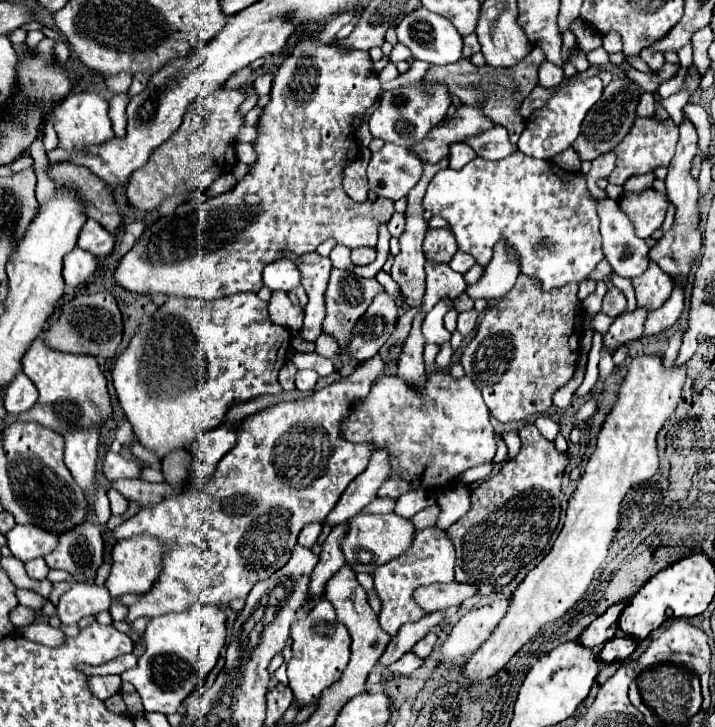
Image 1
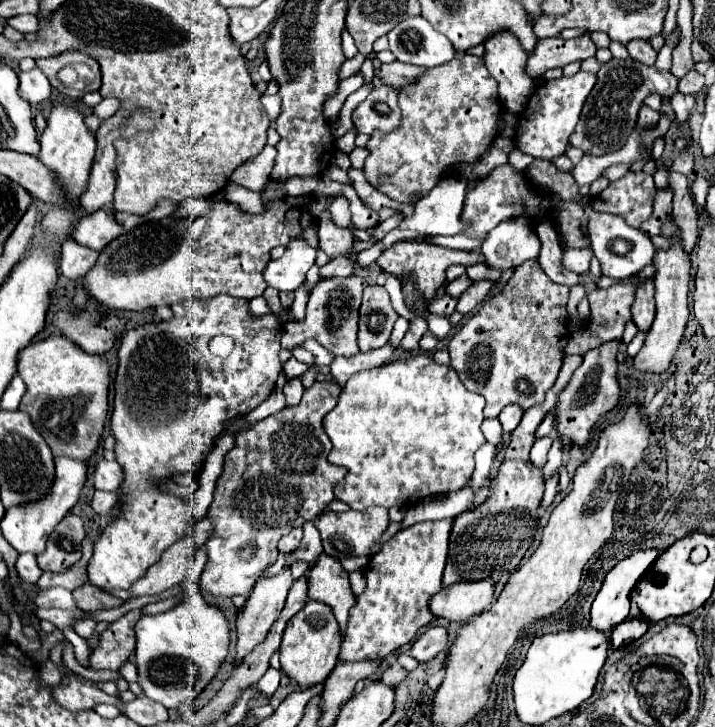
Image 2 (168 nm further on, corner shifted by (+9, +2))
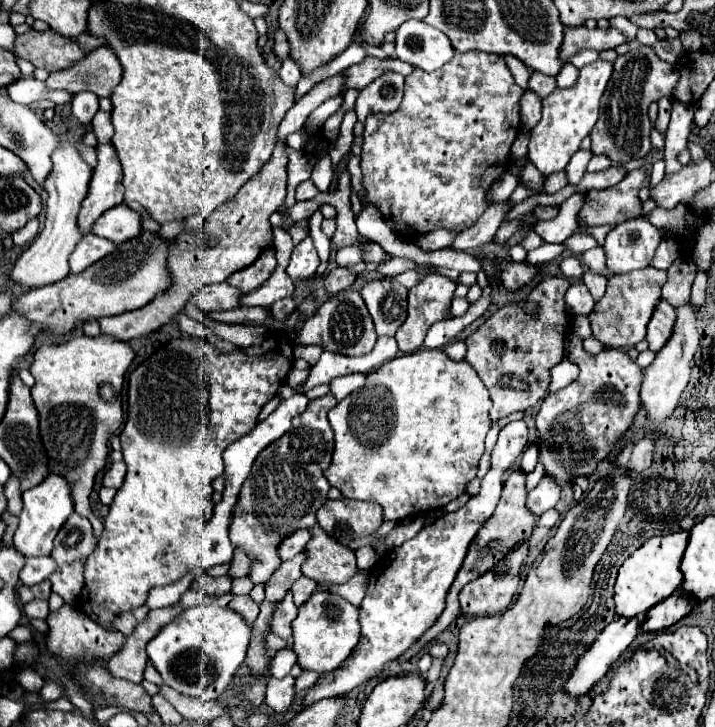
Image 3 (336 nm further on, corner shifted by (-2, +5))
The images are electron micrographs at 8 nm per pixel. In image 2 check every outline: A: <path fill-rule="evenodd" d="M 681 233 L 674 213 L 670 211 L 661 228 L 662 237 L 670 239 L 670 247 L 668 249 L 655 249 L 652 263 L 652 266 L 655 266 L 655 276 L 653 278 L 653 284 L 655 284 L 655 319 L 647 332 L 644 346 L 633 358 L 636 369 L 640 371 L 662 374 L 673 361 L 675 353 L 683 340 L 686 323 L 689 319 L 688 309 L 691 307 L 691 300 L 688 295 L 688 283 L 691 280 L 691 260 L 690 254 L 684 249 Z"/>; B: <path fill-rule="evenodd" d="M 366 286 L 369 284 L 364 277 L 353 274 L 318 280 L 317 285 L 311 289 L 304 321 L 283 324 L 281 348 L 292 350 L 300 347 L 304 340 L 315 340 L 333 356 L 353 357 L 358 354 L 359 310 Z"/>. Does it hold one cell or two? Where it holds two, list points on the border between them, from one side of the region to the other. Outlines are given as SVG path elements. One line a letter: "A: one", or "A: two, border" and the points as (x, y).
A: one
B: one

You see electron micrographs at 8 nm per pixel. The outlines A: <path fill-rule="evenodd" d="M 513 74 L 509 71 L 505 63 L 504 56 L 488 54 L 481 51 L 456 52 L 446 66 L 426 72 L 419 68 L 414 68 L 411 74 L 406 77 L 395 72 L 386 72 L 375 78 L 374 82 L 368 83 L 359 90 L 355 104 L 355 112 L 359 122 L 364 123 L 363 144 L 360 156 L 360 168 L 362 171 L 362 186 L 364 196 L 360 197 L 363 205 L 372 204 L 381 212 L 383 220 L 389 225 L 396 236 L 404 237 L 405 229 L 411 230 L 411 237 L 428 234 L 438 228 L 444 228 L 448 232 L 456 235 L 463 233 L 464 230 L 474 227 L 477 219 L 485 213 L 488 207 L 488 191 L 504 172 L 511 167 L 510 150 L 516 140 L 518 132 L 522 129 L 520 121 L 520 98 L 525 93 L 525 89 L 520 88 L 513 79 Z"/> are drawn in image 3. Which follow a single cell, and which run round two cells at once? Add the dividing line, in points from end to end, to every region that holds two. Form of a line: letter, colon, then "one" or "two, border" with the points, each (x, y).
A: two, border (405, 77), (402, 99), (398, 107), (390, 113), (371, 113), (364, 122)

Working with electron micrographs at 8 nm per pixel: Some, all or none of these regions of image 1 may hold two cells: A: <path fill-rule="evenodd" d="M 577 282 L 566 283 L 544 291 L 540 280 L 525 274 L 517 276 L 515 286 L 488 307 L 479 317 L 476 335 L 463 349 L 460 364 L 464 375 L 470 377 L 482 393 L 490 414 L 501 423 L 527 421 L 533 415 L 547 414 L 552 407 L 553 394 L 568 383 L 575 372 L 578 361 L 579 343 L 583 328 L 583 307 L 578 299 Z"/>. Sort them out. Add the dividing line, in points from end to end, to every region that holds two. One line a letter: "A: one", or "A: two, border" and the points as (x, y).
A: one

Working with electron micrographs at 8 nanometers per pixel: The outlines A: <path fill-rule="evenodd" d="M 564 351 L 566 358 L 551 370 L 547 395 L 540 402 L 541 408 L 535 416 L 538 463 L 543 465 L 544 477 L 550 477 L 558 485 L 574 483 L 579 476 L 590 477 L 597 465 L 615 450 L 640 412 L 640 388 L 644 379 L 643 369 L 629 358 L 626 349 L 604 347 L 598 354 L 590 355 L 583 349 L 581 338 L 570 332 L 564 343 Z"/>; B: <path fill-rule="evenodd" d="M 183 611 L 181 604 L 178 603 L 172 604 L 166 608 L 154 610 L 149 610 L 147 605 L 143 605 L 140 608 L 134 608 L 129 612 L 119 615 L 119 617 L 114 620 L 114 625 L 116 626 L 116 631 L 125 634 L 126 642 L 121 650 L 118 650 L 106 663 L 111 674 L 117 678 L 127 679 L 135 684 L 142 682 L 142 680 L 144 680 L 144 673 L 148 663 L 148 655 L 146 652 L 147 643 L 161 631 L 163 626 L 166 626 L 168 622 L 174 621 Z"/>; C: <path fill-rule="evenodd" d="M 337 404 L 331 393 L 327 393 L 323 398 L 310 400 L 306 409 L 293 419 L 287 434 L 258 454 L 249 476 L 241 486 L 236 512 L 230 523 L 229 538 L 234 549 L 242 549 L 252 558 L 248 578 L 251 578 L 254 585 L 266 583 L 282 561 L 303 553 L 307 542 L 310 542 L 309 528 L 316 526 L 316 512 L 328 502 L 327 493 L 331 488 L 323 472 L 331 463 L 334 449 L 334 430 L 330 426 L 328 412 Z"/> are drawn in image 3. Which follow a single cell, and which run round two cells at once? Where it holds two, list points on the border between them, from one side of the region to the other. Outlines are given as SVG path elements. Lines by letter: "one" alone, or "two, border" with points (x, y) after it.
A: two, border (565, 358), (578, 368), (576, 378), (547, 395)
B: two, border (149, 610), (146, 617), (126, 636)
C: two, border (308, 529), (297, 529), (289, 533), (279, 543), (277, 555), (282, 560)

